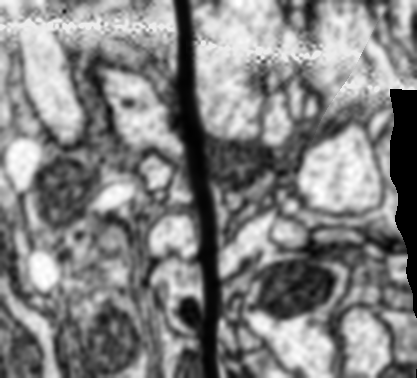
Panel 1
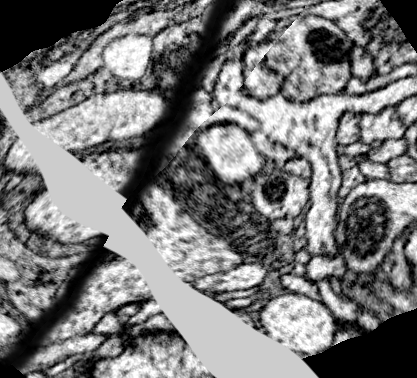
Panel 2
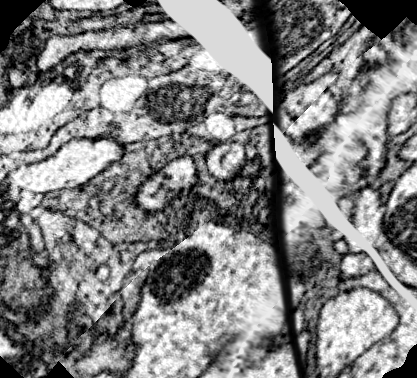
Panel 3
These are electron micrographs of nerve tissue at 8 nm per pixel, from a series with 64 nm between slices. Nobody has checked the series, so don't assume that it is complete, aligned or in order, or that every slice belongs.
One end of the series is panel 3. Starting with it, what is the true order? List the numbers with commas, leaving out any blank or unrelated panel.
3, 1, 2

